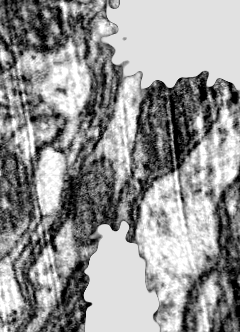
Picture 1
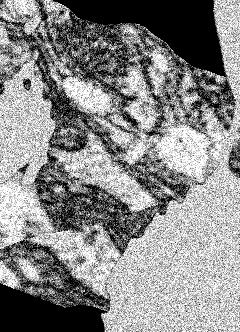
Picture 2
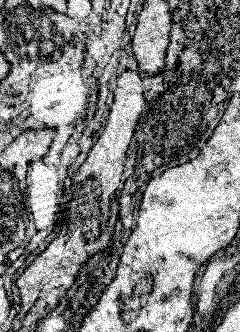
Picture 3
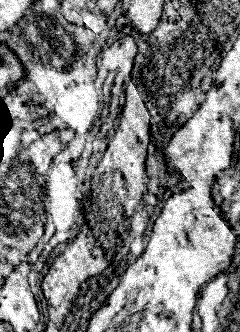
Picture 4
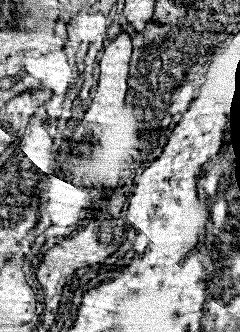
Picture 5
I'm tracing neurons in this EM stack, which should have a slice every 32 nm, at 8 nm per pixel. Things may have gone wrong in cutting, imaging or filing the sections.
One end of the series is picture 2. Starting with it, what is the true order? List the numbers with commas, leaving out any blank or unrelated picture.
2, 3, 1, 4, 5

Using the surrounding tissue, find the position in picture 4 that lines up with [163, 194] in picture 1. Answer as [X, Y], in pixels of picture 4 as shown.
[183, 212]

